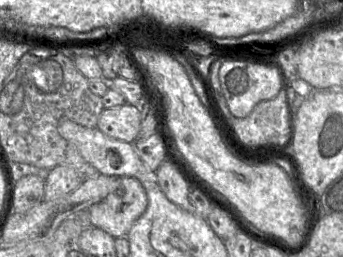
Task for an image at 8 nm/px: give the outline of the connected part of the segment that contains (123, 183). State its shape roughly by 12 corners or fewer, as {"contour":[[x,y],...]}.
{"contour":[[135,177],[89,208],[91,224],[127,237],[148,198]]}

